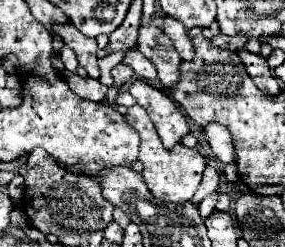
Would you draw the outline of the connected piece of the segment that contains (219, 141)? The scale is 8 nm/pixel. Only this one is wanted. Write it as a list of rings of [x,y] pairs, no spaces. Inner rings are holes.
[[[208,123],[204,125],[204,133],[216,159],[220,159],[222,163],[234,163],[234,145],[230,131],[220,123]]]

